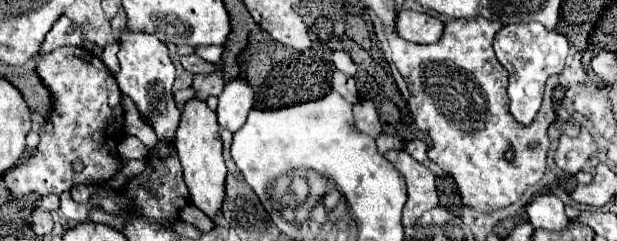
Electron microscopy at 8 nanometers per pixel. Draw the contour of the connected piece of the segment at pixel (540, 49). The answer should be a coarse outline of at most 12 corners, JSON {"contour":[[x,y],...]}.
{"contour":[[541,23],[499,29],[509,113],[533,123],[569,41]]}

